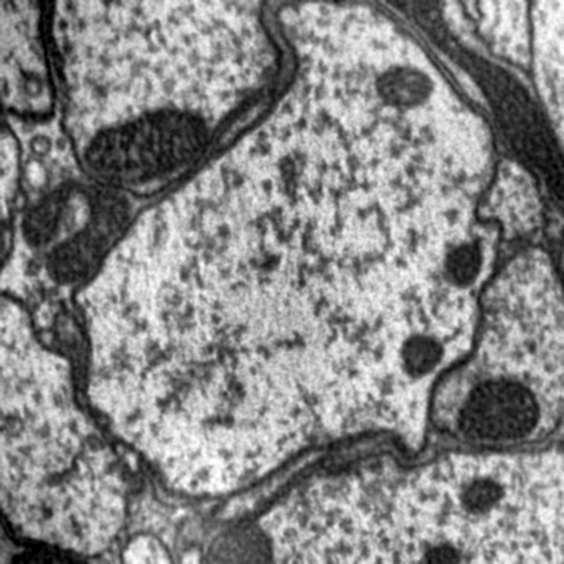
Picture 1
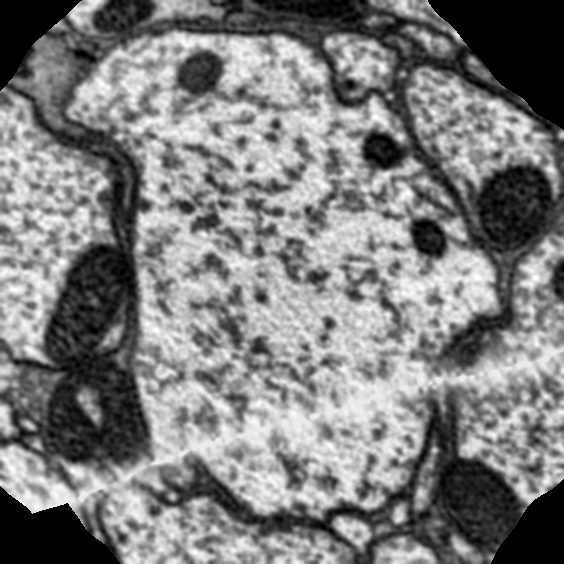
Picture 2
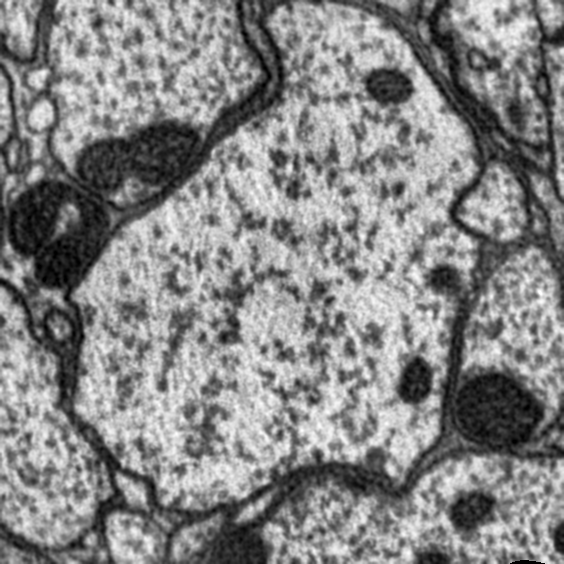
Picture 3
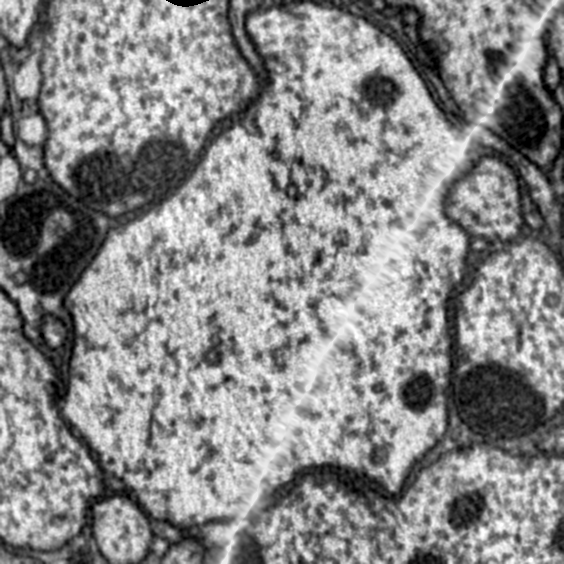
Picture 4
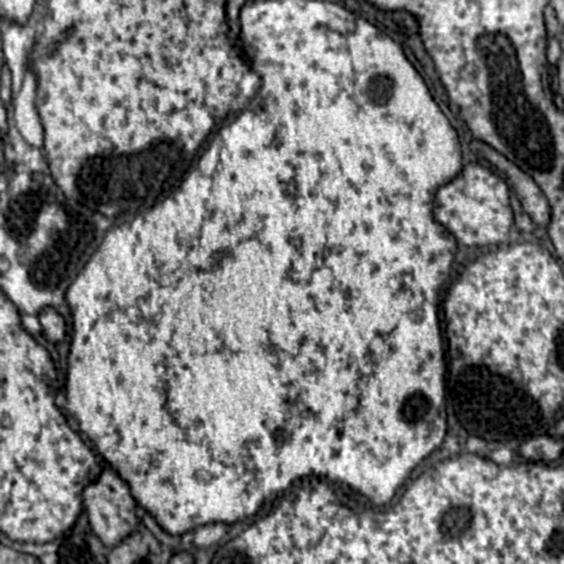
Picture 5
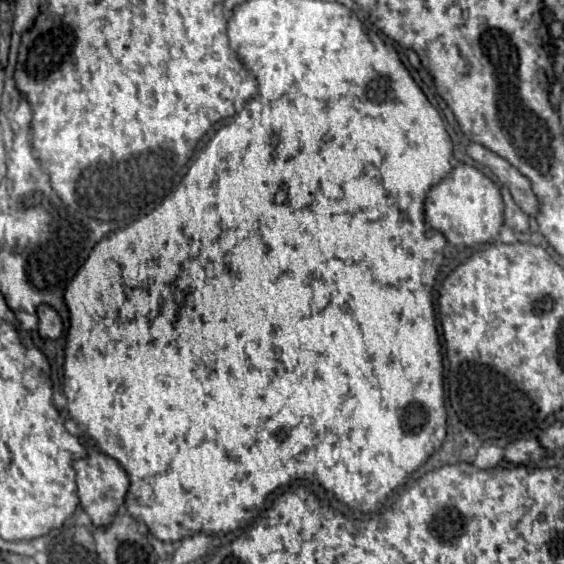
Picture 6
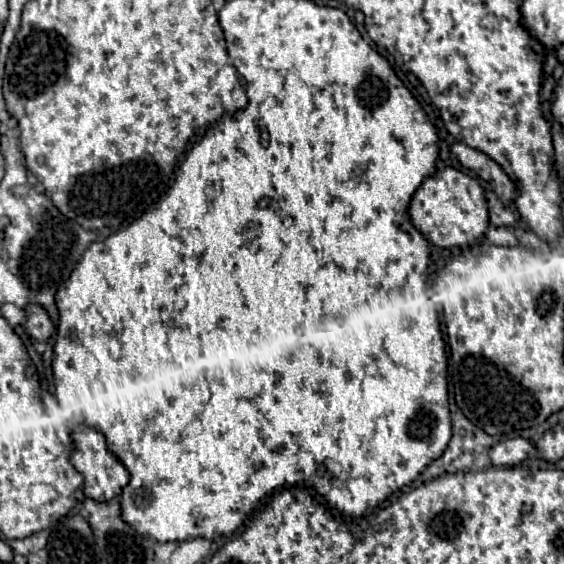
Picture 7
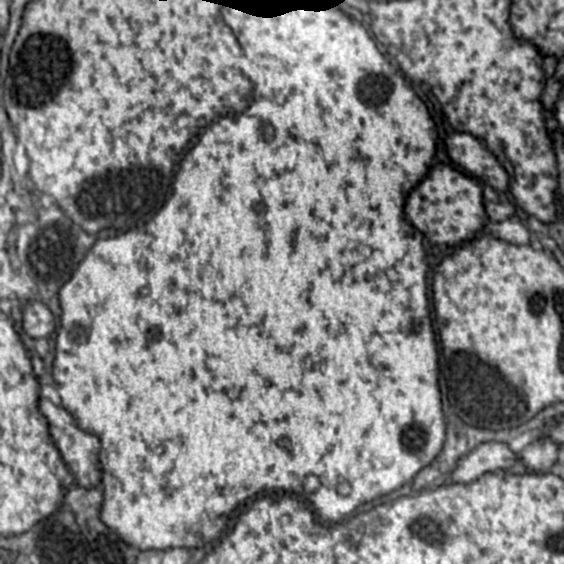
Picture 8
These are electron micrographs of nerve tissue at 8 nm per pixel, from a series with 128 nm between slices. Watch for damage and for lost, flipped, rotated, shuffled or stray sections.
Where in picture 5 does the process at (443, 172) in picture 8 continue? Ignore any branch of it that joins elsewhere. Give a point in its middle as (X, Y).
(477, 207)

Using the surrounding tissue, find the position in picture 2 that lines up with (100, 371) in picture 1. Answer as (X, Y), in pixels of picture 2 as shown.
(238, 476)

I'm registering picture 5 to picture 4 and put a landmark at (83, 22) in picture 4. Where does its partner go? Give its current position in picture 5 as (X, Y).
(86, 17)

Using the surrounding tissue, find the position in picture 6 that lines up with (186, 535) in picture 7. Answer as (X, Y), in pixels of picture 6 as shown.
(180, 537)

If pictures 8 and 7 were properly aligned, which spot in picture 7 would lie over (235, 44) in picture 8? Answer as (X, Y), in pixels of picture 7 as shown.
(229, 46)

